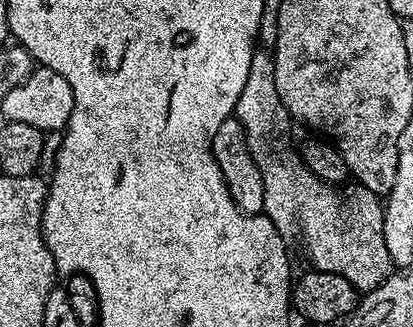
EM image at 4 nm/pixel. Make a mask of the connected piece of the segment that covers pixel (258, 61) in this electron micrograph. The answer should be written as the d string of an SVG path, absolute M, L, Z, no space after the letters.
M254 50L251 57L251 73L247 73L243 93L239 93L235 118L243 125L247 149L263 177L263 213L283 236L292 237L297 227L301 230L305 255L316 270L347 277L358 292L374 291L391 274L387 245L383 241L382 196L353 185L341 199L337 192L340 190L318 179L305 166L300 154L289 152L285 134L289 131L291 116L279 97L279 89L275 89L273 51L261 50Z

